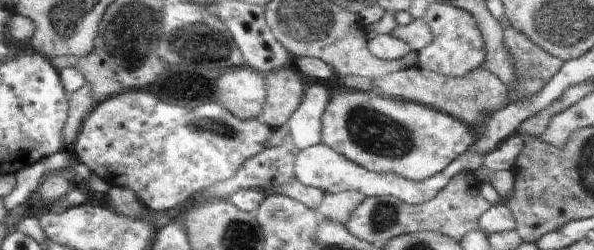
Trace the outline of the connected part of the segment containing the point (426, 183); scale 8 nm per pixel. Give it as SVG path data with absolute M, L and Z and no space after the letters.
M322 142L300 150L294 162L296 180L301 184L318 188L324 193L340 193L343 191L355 191L363 193L366 197L392 196L410 205L420 205L431 200L440 190L443 190L451 179L461 171L476 172L483 165L483 155L465 151L461 153L451 164L441 172L426 178L425 180L412 181L395 173L378 173L361 168L357 163L345 158L336 150L329 148Z

